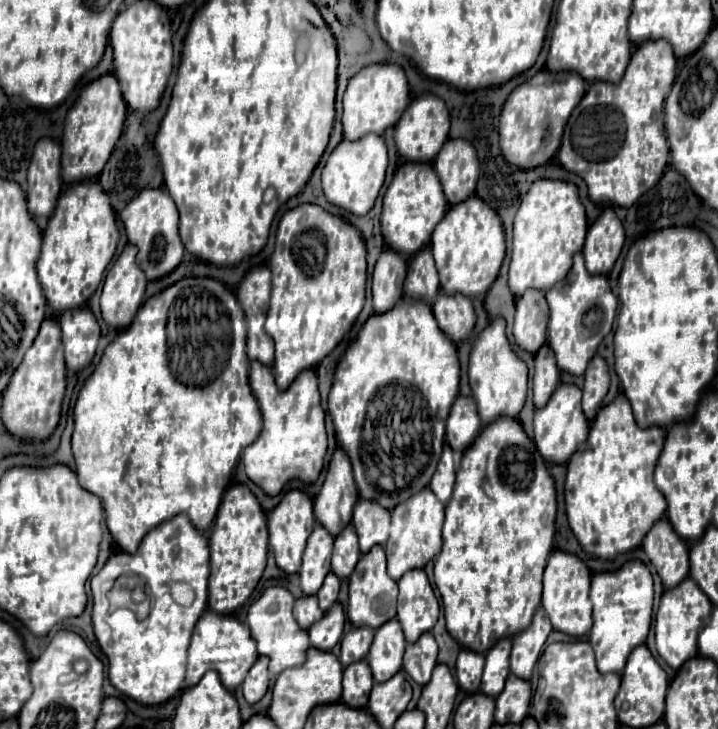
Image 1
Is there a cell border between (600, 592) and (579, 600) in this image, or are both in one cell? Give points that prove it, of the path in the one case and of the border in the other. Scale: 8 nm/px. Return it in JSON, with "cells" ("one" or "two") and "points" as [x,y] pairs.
{"cells":"two","points":[[588,636],[588,634],[590,634],[591,632],[593,624],[592,603],[589,599],[592,574]]}

